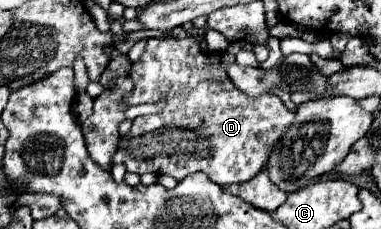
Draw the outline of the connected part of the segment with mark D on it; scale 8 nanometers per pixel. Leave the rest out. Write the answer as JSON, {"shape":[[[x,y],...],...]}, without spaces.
{"shape":[[[148,39],[138,63],[132,63],[130,77],[134,89],[124,97],[128,106],[146,101],[156,103],[166,95],[166,107],[158,115],[136,117],[128,135],[122,135],[112,165],[126,165],[126,171],[144,175],[170,175],[182,181],[186,175],[202,171],[218,185],[244,183],[266,163],[272,145],[290,129],[294,113],[276,95],[246,97],[226,75],[226,65],[234,61],[228,53],[202,53],[200,43],[184,39]]]}

